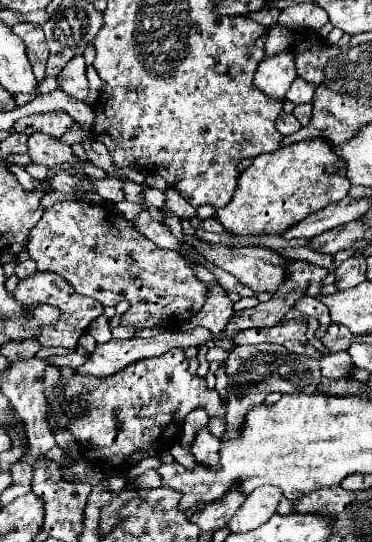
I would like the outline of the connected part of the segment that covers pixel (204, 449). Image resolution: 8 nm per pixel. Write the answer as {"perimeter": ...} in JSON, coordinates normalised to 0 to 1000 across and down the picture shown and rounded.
{"perimeter":[[[546,786],[513,819],[513,834],[530,852],[540,852],[551,860],[583,860],[589,823],[594,823],[594,812],[578,808],[556,786]]]}

